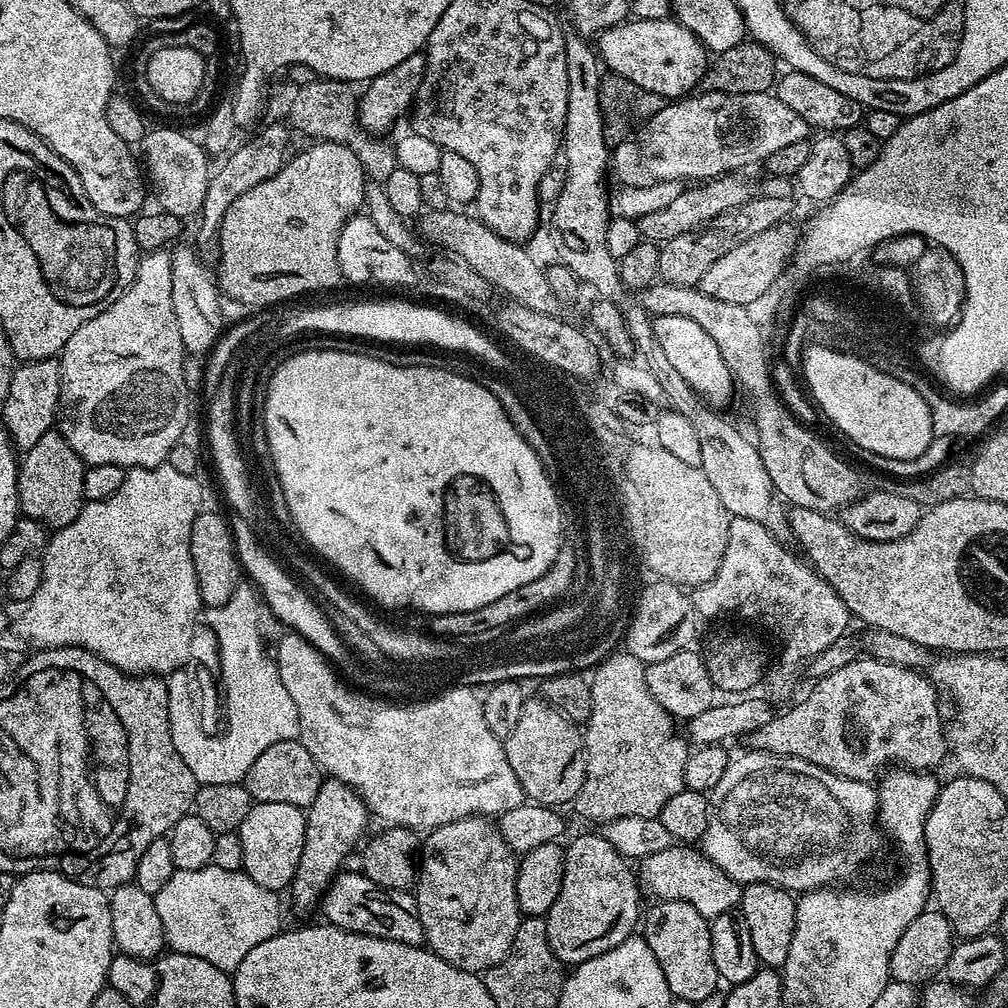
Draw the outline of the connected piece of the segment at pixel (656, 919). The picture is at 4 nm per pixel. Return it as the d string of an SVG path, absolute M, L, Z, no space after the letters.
M661 900L652 905L649 912L647 909L642 935L648 941L650 950L654 950L658 966L662 966L666 986L670 986L673 997L688 999L695 1006L699 1005L701 1000L710 999L716 992L716 984L721 983L710 946L710 920L689 902Z

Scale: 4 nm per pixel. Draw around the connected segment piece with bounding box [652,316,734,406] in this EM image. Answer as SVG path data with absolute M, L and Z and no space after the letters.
M658 316L653 319L652 324L663 353L696 396L703 398L712 406L726 403L732 396L734 381L722 353L718 351L718 346L714 346L714 338L710 338L710 334L706 334L706 330L698 326L698 322L690 322L690 318Z

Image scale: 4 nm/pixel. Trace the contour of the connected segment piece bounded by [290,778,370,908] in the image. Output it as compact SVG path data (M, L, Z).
M331 778L321 783L318 798L314 798L312 805L306 809L302 858L298 858L298 870L290 885L292 900L298 907L308 908L311 904L319 905L323 901L329 884L341 871L346 854L357 851L361 843L360 835L368 828L368 820L370 821L368 807L350 786Z

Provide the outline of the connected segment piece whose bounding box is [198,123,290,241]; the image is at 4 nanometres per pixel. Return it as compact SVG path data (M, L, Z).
M283 123L281 124L272 124L269 128L262 129L257 136L250 137L241 148L233 147L224 160L228 161L217 172L215 169L211 173L206 190L206 202L202 206L198 220L202 239L215 241L224 215L230 210L234 200L242 198L242 194L246 194L246 190L258 186L260 182L266 182L268 178L274 178L274 174L278 174L278 170L282 170L284 161L289 159L290 151L288 152L289 129Z

